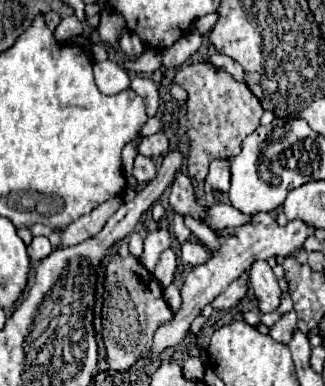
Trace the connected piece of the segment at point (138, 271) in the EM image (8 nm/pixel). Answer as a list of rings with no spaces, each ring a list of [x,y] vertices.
[[[118,254],[108,258],[106,264],[106,276],[104,276],[104,304],[106,304],[106,314],[102,320],[102,340],[104,340],[104,348],[108,352],[108,364],[114,370],[128,370],[144,352],[148,352],[148,344],[152,344],[152,332],[164,322],[172,318],[172,310],[164,300],[164,290],[160,286],[160,282],[156,280],[156,276],[152,272],[148,272],[138,258],[128,256],[128,258],[120,258]]]

